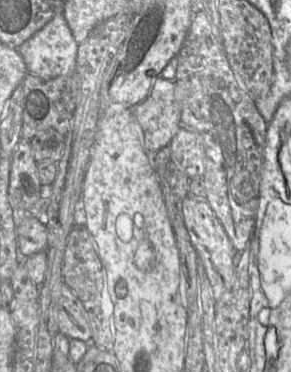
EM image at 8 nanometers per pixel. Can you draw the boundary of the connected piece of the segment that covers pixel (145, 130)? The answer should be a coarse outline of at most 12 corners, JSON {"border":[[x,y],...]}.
{"border":[[159,76],[132,108],[151,153],[182,127],[174,81]]}

